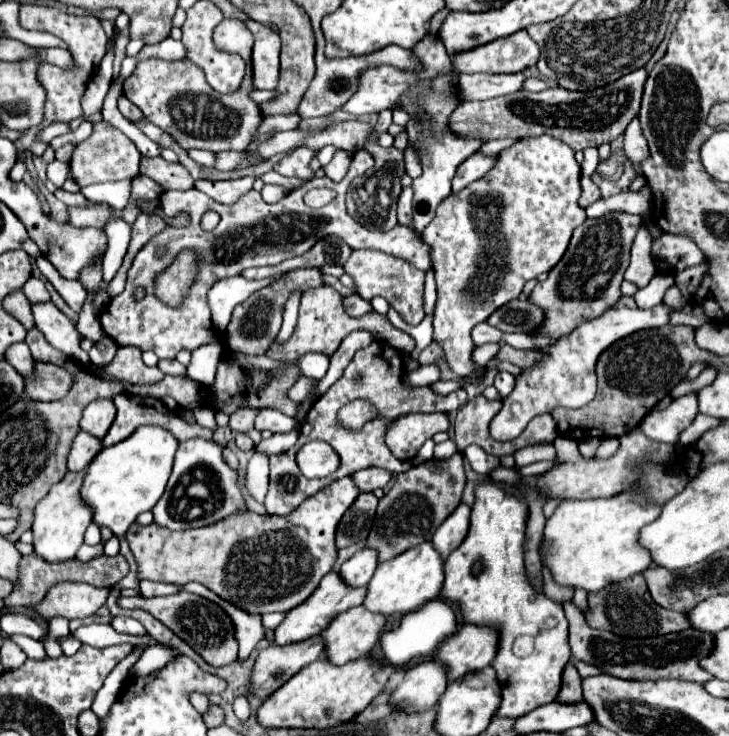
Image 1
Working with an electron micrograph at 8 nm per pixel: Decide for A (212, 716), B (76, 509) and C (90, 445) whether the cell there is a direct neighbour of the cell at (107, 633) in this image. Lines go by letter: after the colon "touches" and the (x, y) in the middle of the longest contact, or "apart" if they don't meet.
A: apart
B: apart
C: apart

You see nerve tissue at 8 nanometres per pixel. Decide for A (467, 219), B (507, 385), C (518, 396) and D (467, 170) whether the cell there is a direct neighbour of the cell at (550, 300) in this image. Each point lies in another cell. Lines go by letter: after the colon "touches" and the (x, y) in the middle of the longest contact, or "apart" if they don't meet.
A: touches (569, 243)
B: apart
C: touches (584, 322)
D: apart

